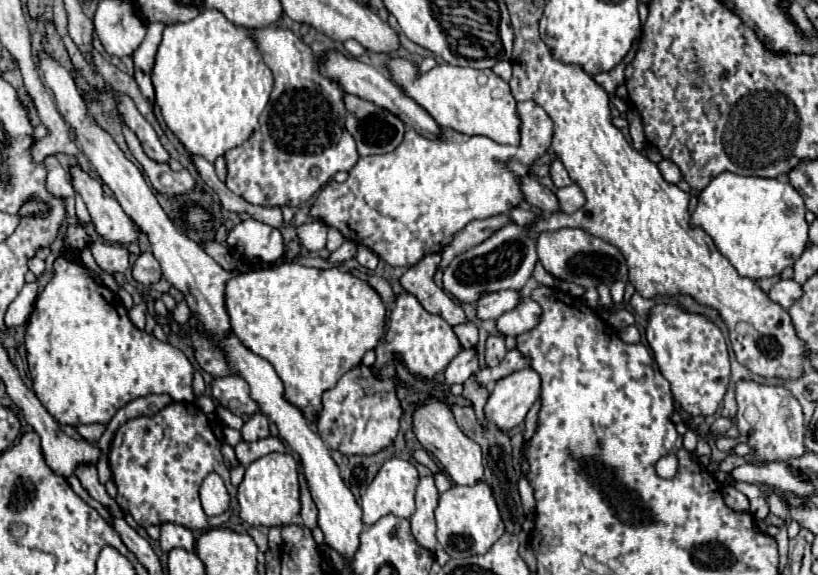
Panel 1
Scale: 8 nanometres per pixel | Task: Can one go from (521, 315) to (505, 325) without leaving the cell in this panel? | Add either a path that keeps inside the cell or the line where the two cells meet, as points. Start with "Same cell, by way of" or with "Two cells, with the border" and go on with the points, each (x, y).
Same cell, by way of (522, 325)

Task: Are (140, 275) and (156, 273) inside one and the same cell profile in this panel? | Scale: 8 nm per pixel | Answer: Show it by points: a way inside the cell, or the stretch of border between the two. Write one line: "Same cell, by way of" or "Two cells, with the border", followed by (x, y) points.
Same cell, by way of (148, 274)

